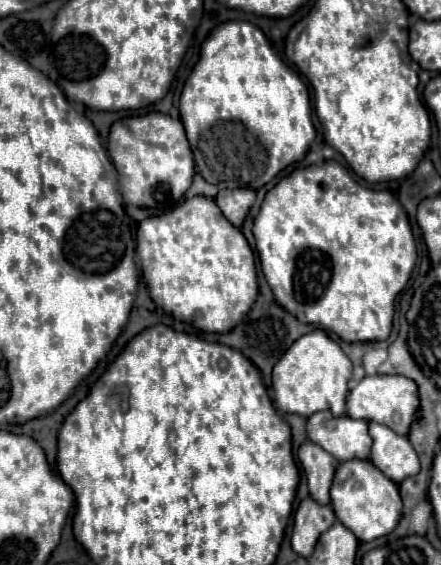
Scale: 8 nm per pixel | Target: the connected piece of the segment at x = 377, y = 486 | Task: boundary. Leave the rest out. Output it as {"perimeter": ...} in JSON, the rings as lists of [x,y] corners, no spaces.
{"perimeter":[[[345,461],[337,467],[331,487],[331,507],[337,519],[355,533],[359,541],[373,541],[389,535],[401,519],[401,497],[399,487],[389,481],[371,461]]]}

